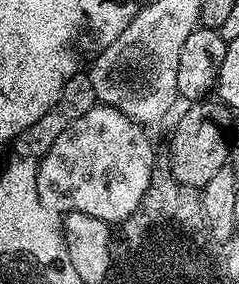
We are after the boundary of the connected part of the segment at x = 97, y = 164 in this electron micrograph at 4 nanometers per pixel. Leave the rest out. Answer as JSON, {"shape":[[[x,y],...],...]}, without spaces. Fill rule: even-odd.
{"shape":[[[95,104],[80,120],[68,124],[68,128],[48,148],[48,152],[38,164],[36,188],[40,200],[48,208],[71,214],[87,214],[100,220],[117,224],[125,223],[136,212],[140,200],[148,192],[150,182],[156,177],[154,170],[154,146],[146,135],[147,127],[141,122],[135,122],[124,112],[111,106]]]}

